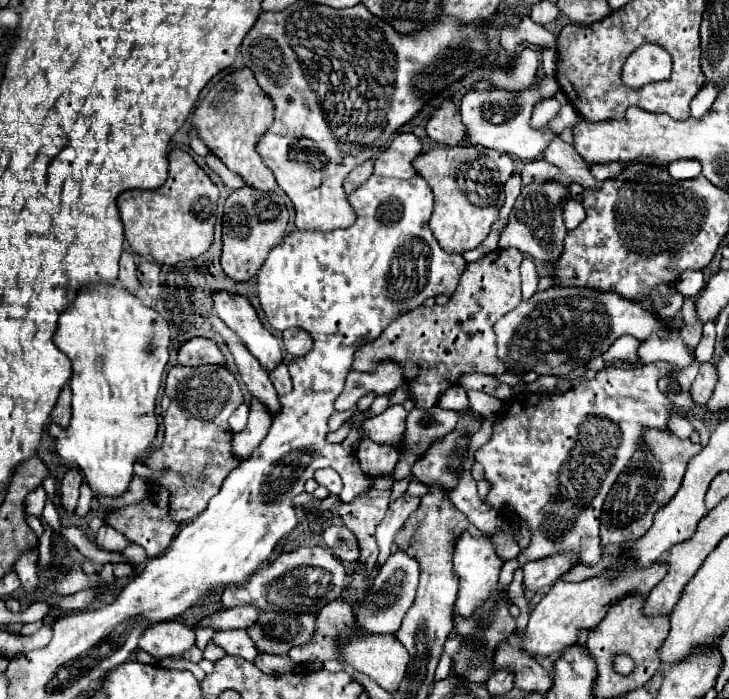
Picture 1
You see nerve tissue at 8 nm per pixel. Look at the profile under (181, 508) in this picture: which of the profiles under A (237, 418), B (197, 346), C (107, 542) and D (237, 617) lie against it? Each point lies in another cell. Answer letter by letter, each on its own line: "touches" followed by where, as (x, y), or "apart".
A: touches (228, 421)
B: touches (202, 364)
C: touches (119, 531)
D: apart

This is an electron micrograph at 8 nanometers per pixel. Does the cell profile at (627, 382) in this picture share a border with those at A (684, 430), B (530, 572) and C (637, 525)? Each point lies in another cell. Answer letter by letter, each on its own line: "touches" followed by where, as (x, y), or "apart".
A: touches (669, 417)
B: touches (556, 551)
C: touches (619, 474)

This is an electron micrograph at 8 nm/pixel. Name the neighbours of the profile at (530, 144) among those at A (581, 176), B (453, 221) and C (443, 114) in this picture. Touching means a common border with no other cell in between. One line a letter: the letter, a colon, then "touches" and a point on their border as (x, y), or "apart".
A: touches (549, 144)
B: touches (478, 146)
C: touches (464, 126)

